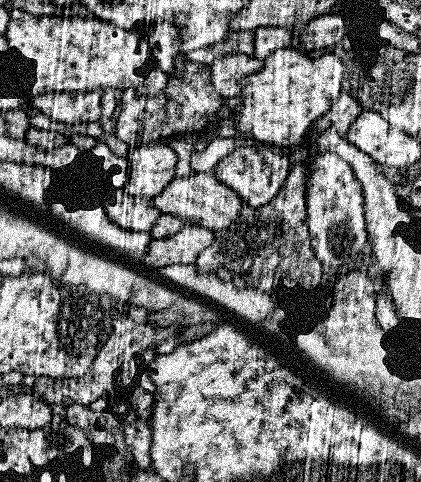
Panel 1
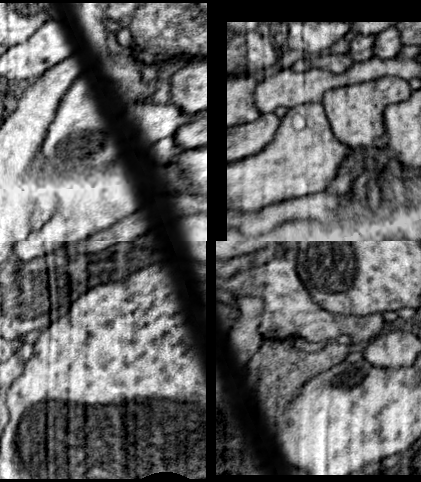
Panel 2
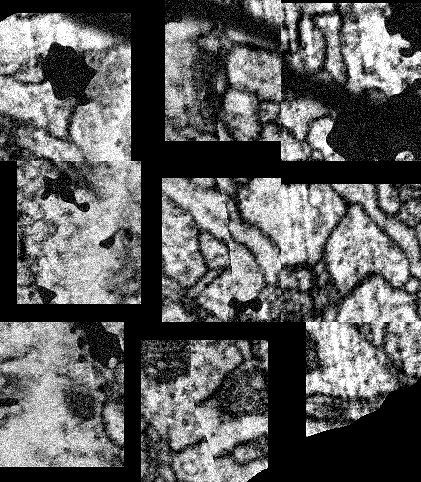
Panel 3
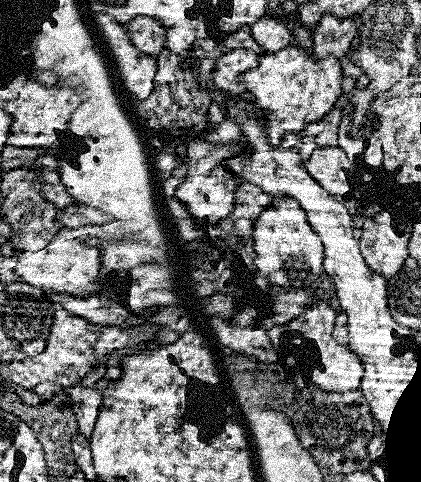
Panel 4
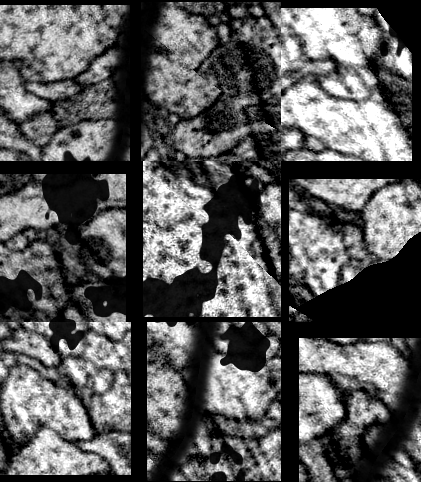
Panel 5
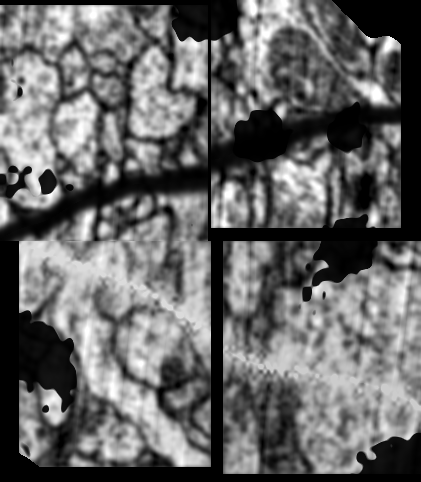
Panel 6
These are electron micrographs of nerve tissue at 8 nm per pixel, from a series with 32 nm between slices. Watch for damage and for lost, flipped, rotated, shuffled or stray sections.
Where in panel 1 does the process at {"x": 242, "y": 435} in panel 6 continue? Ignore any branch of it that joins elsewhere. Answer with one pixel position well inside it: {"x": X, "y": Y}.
{"x": 350, "y": 322}

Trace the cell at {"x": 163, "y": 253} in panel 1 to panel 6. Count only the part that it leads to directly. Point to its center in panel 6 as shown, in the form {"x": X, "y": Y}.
{"x": 151, "y": 237}

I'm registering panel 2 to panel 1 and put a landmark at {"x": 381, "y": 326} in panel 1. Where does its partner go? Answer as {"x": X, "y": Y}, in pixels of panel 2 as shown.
{"x": 50, "y": 214}

